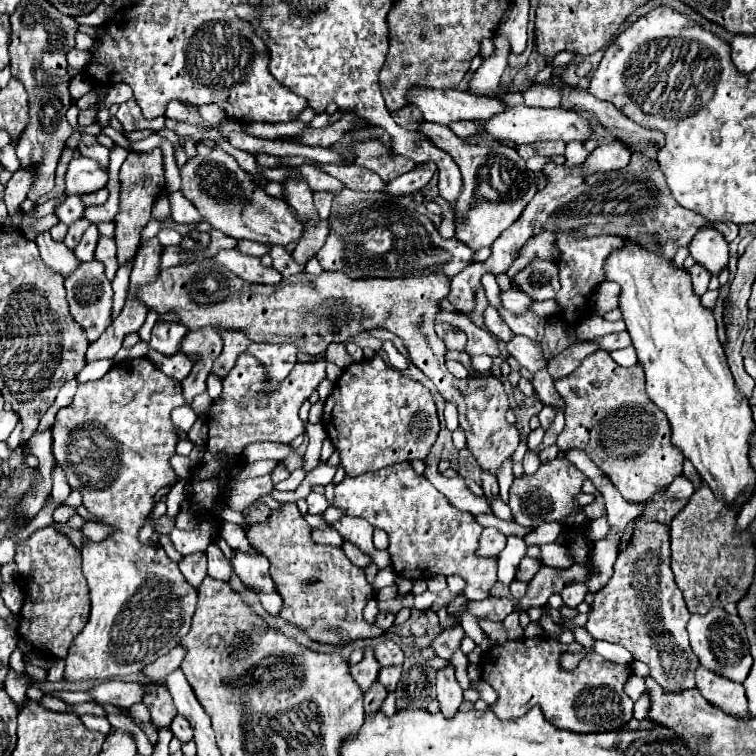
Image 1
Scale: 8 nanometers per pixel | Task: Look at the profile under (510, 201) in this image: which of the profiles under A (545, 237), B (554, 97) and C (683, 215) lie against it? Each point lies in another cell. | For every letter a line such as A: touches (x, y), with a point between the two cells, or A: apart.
A: apart
B: apart
C: touches (516, 220)

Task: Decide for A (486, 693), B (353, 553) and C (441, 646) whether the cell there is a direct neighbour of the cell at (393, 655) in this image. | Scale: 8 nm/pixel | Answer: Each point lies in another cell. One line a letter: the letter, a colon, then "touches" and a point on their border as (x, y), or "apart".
A: apart
B: apart
C: apart

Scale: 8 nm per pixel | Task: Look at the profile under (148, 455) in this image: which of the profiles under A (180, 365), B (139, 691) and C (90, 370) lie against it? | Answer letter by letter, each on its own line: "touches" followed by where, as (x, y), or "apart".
A: touches (161, 370)
B: touches (109, 678)
C: touches (98, 379)

